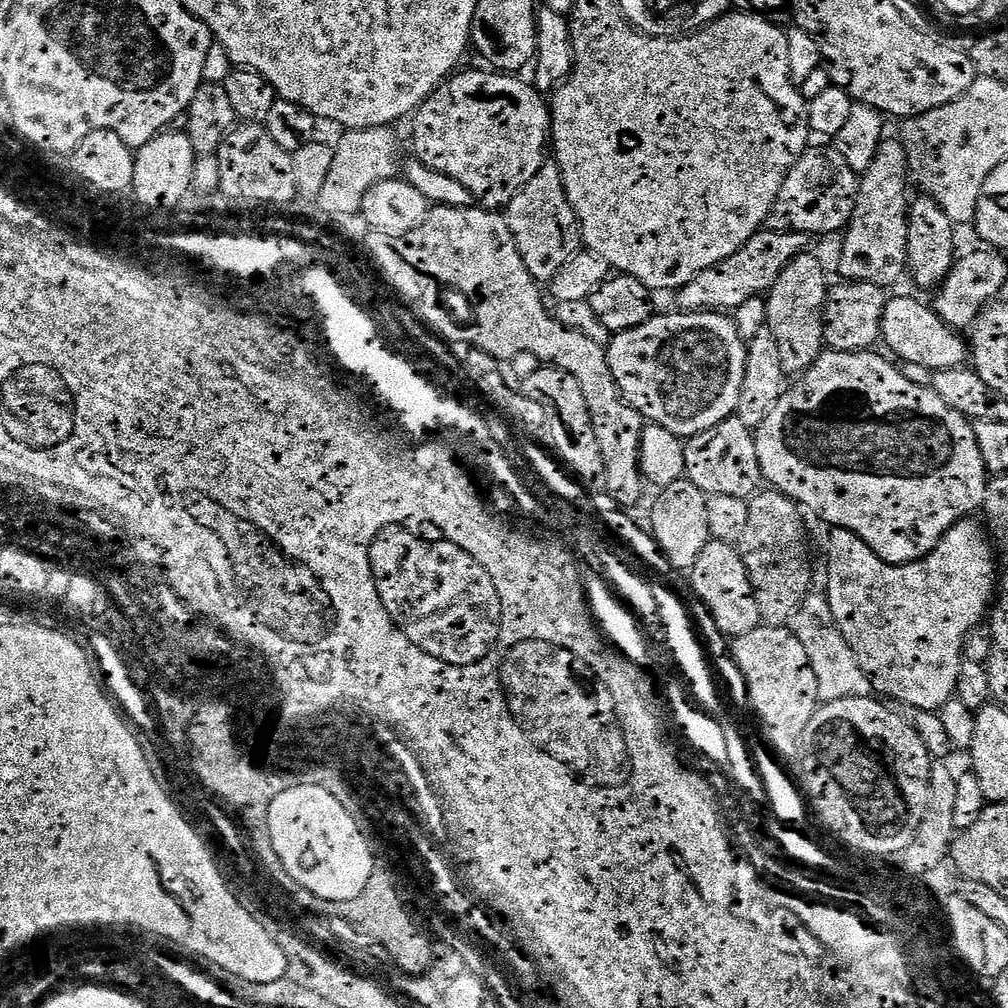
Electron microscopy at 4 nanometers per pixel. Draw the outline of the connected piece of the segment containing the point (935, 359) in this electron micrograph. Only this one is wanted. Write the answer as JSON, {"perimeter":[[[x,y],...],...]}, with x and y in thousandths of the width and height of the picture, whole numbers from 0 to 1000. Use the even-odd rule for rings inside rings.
{"perimeter":[[[885,294],[875,312],[873,328],[876,344],[881,344],[890,358],[907,359],[910,363],[919,363],[925,369],[934,369],[943,365],[955,365],[962,357],[962,341],[956,337],[949,326],[935,319],[928,305],[916,302],[905,294]]]}

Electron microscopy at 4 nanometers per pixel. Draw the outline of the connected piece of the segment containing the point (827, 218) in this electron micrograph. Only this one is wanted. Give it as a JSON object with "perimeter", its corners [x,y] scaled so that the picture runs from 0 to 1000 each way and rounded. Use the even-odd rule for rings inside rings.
{"perimeter":[[[803,146],[780,173],[776,188],[760,219],[761,225],[767,230],[797,230],[807,235],[821,234],[824,230],[836,231],[845,219],[852,187],[851,172],[828,146]]]}

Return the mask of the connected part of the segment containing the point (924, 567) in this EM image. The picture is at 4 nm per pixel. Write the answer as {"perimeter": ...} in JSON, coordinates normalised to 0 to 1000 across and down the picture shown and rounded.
{"perimeter":[[[968,514],[952,516],[944,524],[943,531],[945,533],[956,532],[956,540],[951,540],[950,537],[944,536],[945,534],[938,534],[931,538],[931,542],[927,548],[923,548],[920,552],[914,554],[914,556],[908,556],[902,560],[880,560],[875,554],[871,554],[871,550],[867,550],[867,546],[863,546],[863,542],[859,542],[859,538],[855,538],[855,534],[851,534],[843,526],[825,524],[822,527],[821,587],[819,586],[819,594],[823,605],[826,606],[827,617],[831,625],[837,631],[839,637],[842,638],[843,644],[850,651],[851,661],[861,670],[861,675],[865,678],[866,688],[872,688],[882,695],[890,694],[890,696],[885,695],[890,699],[902,698],[905,702],[914,702],[915,705],[925,706],[925,708],[932,707],[933,701],[939,694],[947,691],[950,665],[952,664],[956,650],[956,634],[958,633],[958,629],[962,629],[962,625],[973,622],[975,615],[972,614],[975,611],[977,614],[981,610],[982,600],[985,598],[986,592],[990,587],[990,566],[988,567],[988,563],[990,564],[990,548],[986,543],[986,537],[981,525],[973,517],[972,520],[968,517]]]}

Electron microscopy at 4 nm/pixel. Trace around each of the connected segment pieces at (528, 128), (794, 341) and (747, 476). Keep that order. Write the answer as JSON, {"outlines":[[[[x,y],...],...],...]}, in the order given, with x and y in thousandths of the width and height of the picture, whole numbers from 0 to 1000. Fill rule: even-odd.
{"outlines":[[[[491,69],[480,70],[484,71],[453,70],[413,108],[408,120],[409,147],[413,150],[410,151],[412,158],[427,165],[427,169],[435,169],[435,173],[458,181],[458,185],[470,192],[475,205],[500,208],[542,162],[540,150],[546,147],[548,113],[545,100],[523,78]]],[[[805,252],[789,254],[776,268],[776,272],[768,280],[766,289],[761,291],[762,324],[765,336],[768,338],[768,349],[772,360],[779,371],[797,371],[810,360],[814,349],[818,348],[817,339],[817,300],[821,297],[823,278],[817,275],[817,266],[813,258]]],[[[723,415],[712,423],[686,434],[679,440],[680,468],[682,476],[688,478],[692,486],[702,492],[724,490],[724,494],[742,496],[755,487],[756,473],[750,434],[747,426],[741,425],[732,415]]]]}

